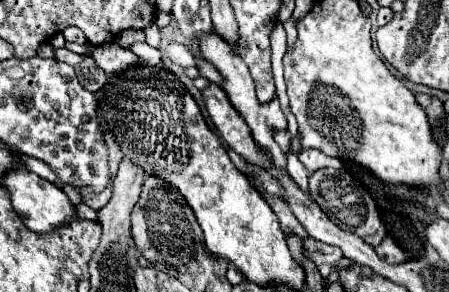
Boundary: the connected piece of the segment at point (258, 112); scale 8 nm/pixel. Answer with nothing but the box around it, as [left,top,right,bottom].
[200,33,288,169]

